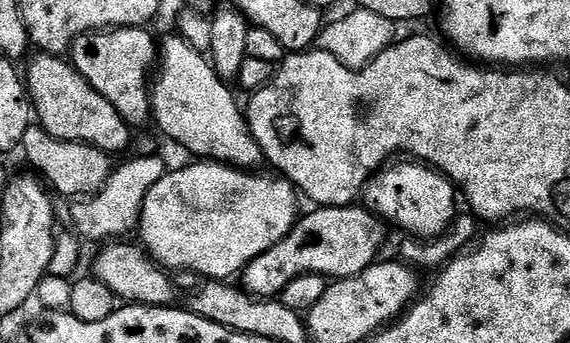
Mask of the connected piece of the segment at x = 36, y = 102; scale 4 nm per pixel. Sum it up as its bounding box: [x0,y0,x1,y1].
[24,54,131,154]

